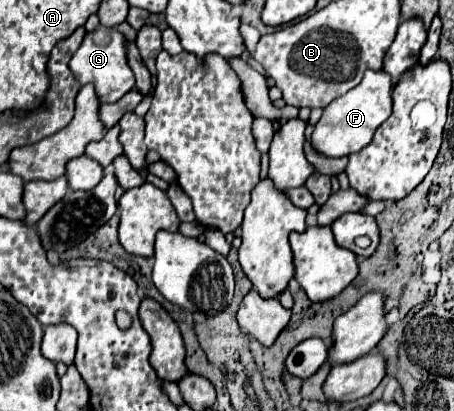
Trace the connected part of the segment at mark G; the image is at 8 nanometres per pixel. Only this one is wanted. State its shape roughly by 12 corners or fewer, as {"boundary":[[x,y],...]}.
{"boundary":[[98,25],[70,59],[102,103],[134,87],[124,35]]}

